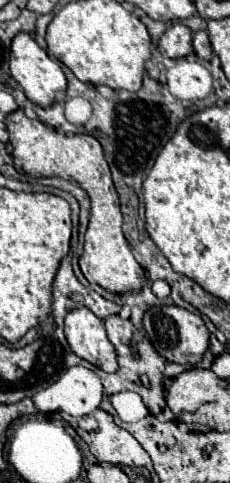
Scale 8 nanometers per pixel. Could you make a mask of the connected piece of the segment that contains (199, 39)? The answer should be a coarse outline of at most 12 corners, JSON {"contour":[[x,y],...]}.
{"contour":[[206,31],[194,33],[194,51],[200,59],[212,59]]}

